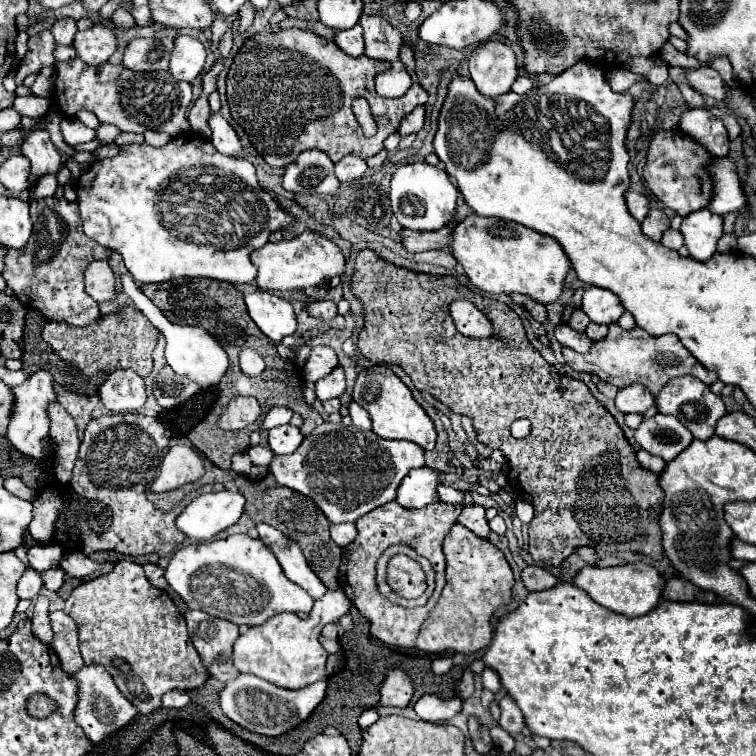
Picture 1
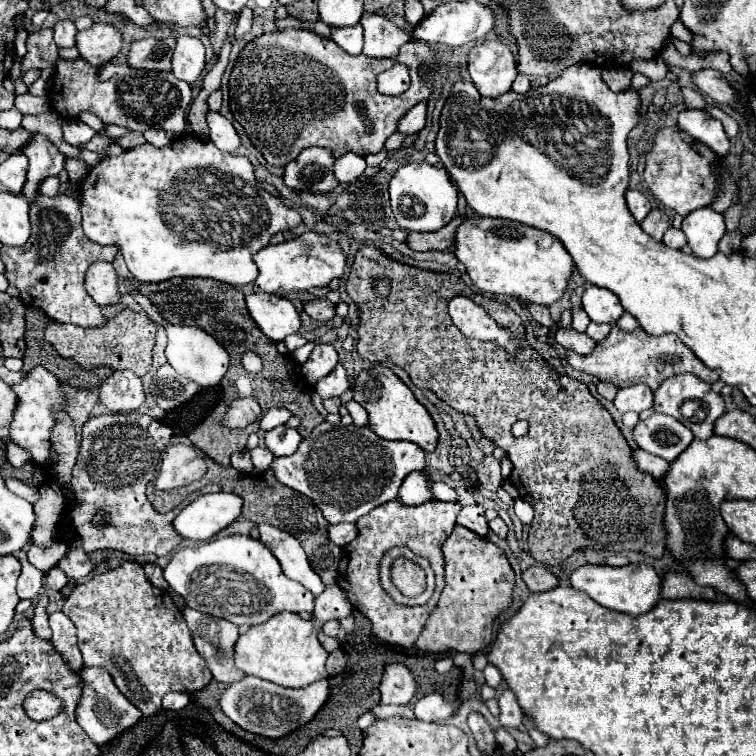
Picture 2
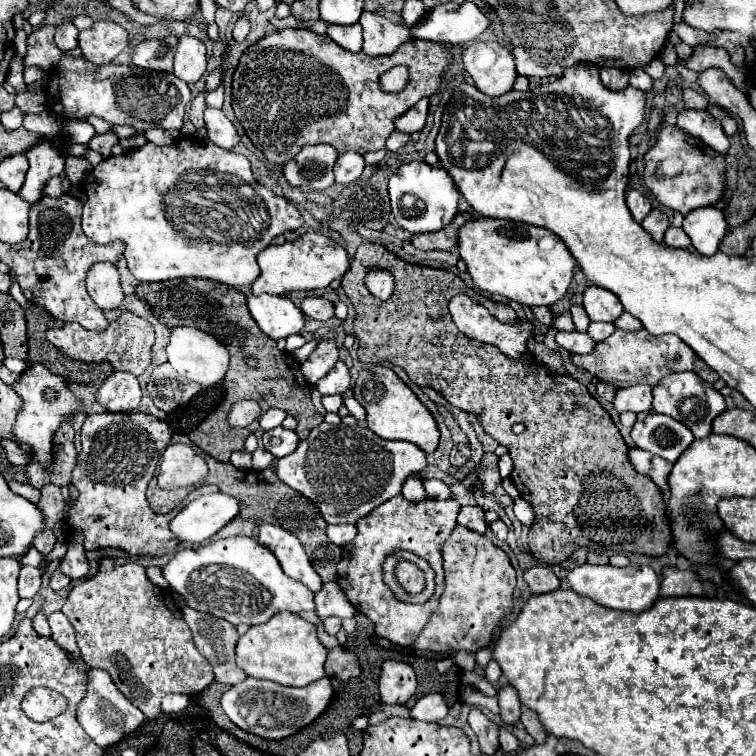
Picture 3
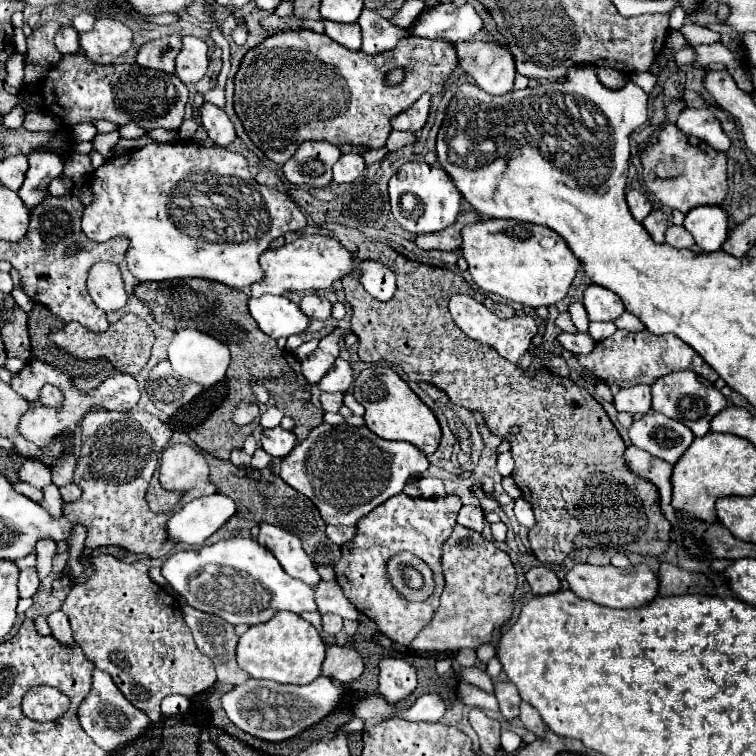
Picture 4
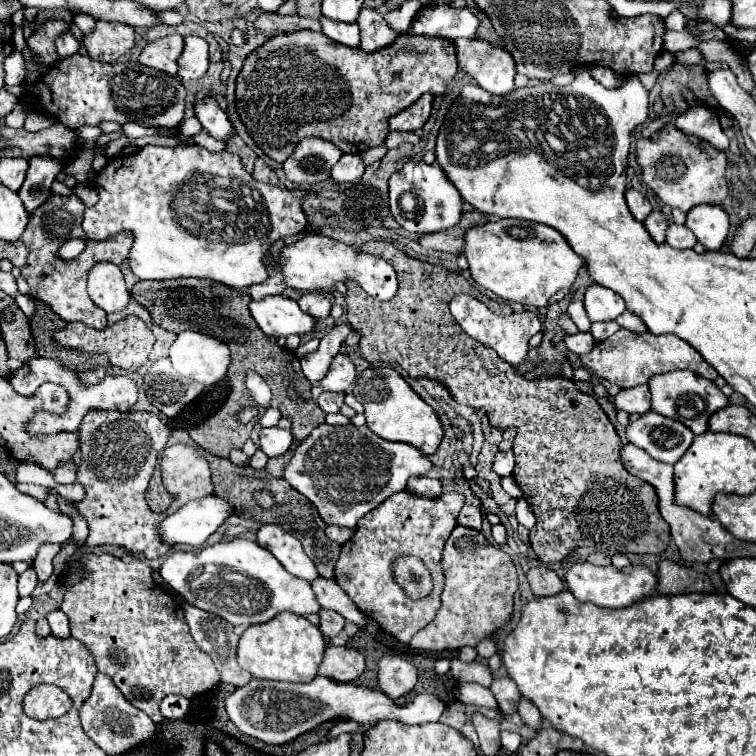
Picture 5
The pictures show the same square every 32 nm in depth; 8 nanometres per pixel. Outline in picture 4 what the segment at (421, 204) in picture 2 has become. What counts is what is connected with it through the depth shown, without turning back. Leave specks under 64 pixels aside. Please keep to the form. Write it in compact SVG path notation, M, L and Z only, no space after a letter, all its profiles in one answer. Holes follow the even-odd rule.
M426 162L404 164L388 184L390 206L396 222L412 234L440 232L448 224L454 224L460 212L460 192L452 184L450 176L440 166L430 166Z

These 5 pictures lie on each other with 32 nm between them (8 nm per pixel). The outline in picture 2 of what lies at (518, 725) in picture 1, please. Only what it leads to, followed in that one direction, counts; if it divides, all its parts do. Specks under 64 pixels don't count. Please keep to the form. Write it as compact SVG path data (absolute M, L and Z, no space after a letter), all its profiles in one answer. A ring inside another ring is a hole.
M504 690L502 696L498 698L498 704L500 704L500 724L506 728L506 730L518 730L522 728L522 708L516 704L516 698L512 696L510 690Z

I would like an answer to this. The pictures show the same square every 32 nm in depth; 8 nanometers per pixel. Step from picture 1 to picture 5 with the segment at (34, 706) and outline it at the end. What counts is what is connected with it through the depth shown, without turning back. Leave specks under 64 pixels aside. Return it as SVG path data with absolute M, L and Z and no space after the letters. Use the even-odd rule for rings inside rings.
M36 686L24 696L24 712L36 720L64 716L70 706L70 696L56 686Z

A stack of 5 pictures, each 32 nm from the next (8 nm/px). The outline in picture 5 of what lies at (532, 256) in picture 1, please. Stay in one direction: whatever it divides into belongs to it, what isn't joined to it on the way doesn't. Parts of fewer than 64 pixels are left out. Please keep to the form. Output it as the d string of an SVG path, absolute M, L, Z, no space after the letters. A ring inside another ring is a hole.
M512 218L468 228L464 234L464 256L478 286L508 302L518 302L528 308L542 308L560 302L570 292L570 286L584 264L554 228Z

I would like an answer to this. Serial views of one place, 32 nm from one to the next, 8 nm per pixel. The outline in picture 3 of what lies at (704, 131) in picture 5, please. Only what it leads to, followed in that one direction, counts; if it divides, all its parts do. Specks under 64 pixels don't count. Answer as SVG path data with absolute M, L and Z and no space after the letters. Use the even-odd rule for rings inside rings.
M684 110L678 114L678 126L688 132L690 136L696 136L698 140L704 140L712 150L718 154L726 154L730 148L728 136L722 130L720 120L712 118L706 110Z

